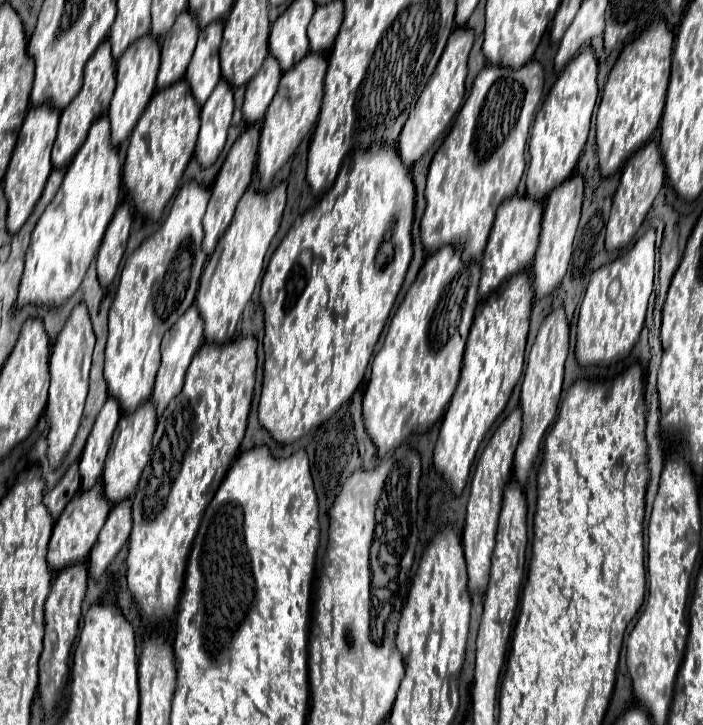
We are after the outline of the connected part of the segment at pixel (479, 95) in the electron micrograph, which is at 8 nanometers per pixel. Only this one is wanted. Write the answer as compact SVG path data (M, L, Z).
M535 60L527 62L519 70L487 64L479 72L479 76L473 82L469 98L465 100L461 112L453 122L451 132L447 134L441 148L435 152L433 162L429 166L427 188L425 188L427 208L421 220L421 242L429 254L435 252L439 246L453 244L461 248L463 260L475 260L475 262L481 260L493 226L495 210L505 198L515 194L517 184L523 176L525 142L529 138L529 128L535 118L537 104L541 100L541 90L543 90L543 68Z

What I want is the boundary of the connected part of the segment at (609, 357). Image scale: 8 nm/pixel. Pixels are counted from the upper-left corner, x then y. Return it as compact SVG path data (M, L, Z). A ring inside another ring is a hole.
M649 228L633 248L615 261L600 267L591 274L585 298L579 308L575 355L581 366L589 366L601 360L617 362L625 358L639 338L645 322L647 302L651 296L655 279L655 228ZM611 280L621 282L617 300L609 300L608 288Z

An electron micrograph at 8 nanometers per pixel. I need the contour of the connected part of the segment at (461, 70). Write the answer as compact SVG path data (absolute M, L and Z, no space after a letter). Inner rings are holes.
M457 28L451 38L447 40L447 46L439 58L439 64L435 68L435 74L429 78L429 86L421 92L415 108L411 110L401 136L399 136L399 156L403 158L405 166L411 166L415 160L419 160L431 144L443 134L443 130L449 126L457 110L461 108L463 96L465 96L465 76L467 76L467 56L473 46L473 30L471 28Z

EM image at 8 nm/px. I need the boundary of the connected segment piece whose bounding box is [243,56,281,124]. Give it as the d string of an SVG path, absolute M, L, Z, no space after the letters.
M267 56L261 70L247 84L245 104L243 104L243 118L249 124L255 124L265 116L265 110L267 110L273 94L277 92L279 80L281 80L279 62L273 56Z

